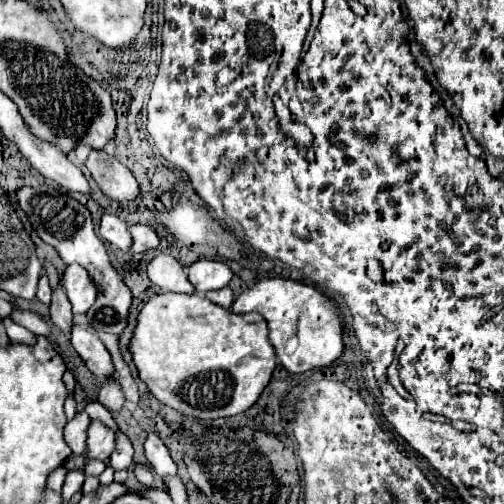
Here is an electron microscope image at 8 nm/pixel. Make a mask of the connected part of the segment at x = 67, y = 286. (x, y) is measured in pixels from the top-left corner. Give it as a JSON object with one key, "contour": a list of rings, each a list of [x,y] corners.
{"contour":[[[70,264],[62,274],[62,288],[72,304],[74,314],[84,314],[96,300],[96,286],[80,264]]]}

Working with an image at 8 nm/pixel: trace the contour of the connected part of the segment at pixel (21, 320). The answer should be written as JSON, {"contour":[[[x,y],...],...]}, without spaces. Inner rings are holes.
{"contour":[[[14,310],[12,312],[12,320],[24,328],[28,328],[30,332],[38,334],[38,336],[48,336],[50,334],[50,326],[34,312],[26,312],[26,310]]]}

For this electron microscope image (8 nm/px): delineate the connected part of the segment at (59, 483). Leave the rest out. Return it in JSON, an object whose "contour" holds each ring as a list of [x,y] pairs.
{"contour":[[[56,468],[56,472],[52,472],[48,476],[48,488],[54,490],[54,492],[60,492],[62,486],[64,486],[64,478],[66,478],[66,468]]]}

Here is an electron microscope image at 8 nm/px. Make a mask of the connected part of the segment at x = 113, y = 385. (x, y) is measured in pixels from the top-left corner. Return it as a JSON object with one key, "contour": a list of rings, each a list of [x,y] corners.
{"contour":[[[104,380],[104,386],[98,394],[98,402],[108,408],[112,414],[118,414],[122,404],[124,404],[124,396],[120,392],[120,386],[116,380]]]}

